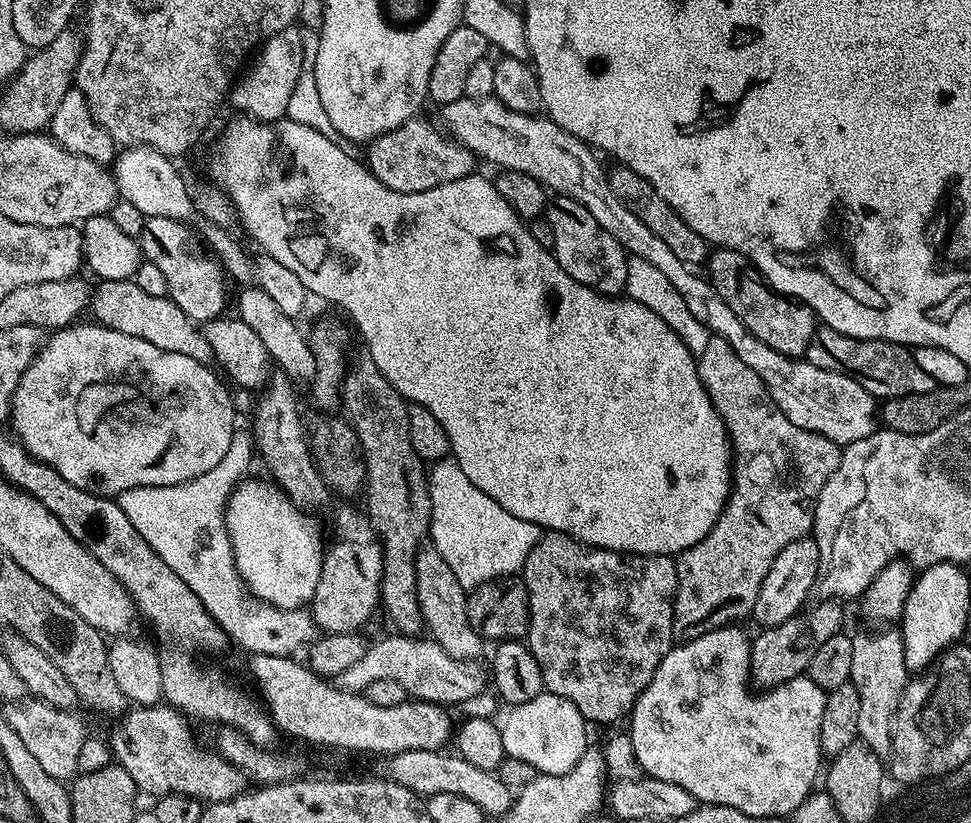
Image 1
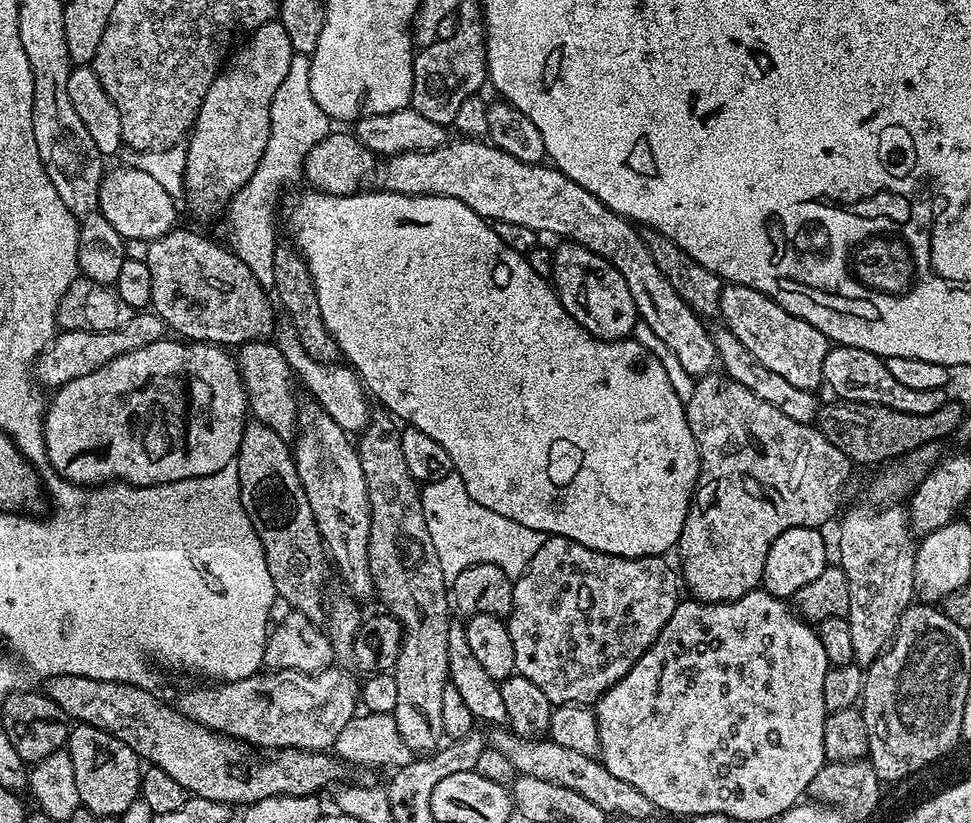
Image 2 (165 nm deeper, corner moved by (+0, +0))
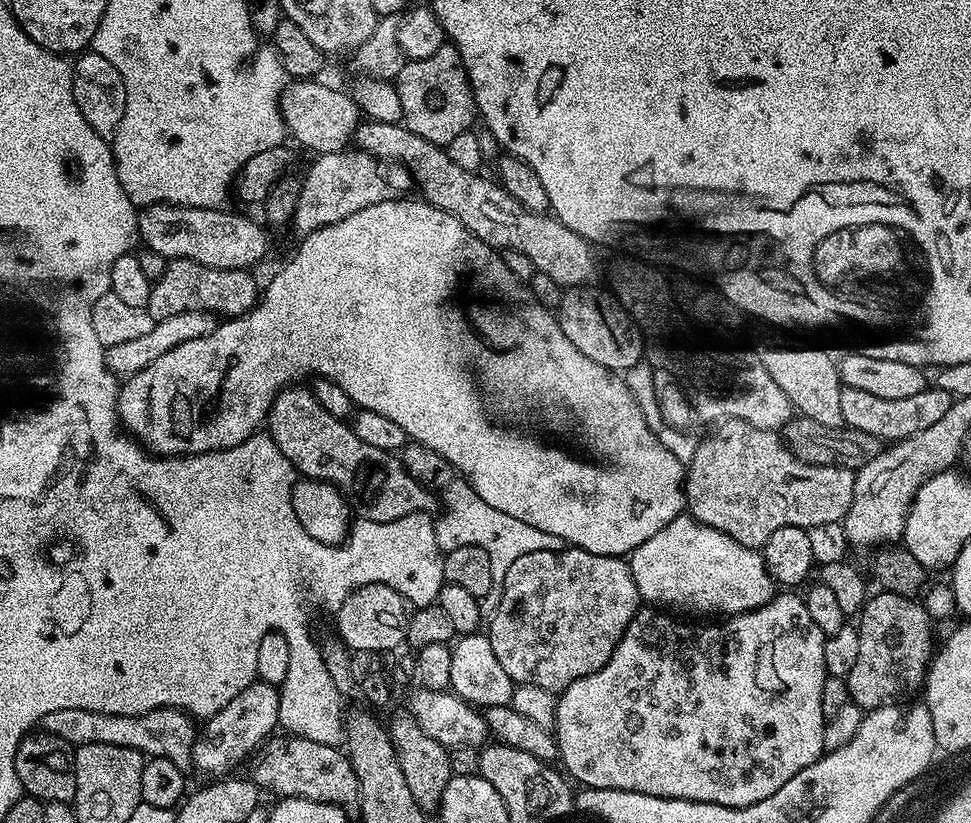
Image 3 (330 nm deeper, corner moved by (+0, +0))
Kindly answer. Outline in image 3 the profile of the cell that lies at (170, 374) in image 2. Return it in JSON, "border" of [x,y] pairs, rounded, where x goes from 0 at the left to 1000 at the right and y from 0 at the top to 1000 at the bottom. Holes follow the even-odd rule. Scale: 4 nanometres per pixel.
{"border":[[[409,241],[398,245],[389,245],[385,250],[377,250],[377,255],[369,255],[369,260],[360,260],[360,265],[352,265],[352,270],[348,270],[344,275],[336,275],[332,279],[321,282],[318,287],[312,288],[308,293],[309,303],[302,309],[301,316],[294,318],[292,327],[273,350],[271,346],[264,371],[256,379],[223,392],[222,399],[216,406],[212,406],[208,411],[200,411],[200,416],[187,416],[187,420],[179,420],[179,425],[173,425],[171,430],[167,430],[167,435],[163,435],[160,440],[154,440],[154,445],[150,445],[150,450],[142,450],[137,457],[131,458],[124,467],[124,481],[119,485],[119,498],[124,502],[125,516],[139,533],[143,535],[158,554],[203,554],[213,549],[233,547],[237,542],[245,542],[253,532],[257,532],[267,521],[264,519],[267,515],[269,519],[275,512],[276,501],[279,498],[280,490],[283,488],[286,478],[291,476],[302,464],[312,463],[309,462],[312,457],[318,456],[317,458],[320,458],[322,454],[335,457],[340,459],[340,464],[348,464],[348,469],[352,469],[352,474],[356,474],[356,479],[360,479],[363,490],[368,497],[376,501],[398,503],[398,508],[406,508],[406,513],[410,513],[410,518],[414,518],[417,527],[427,538],[439,542],[443,547],[451,547],[451,552],[455,552],[455,557],[459,557],[459,561],[465,564],[467,570],[477,582],[481,583],[483,591],[491,598],[493,605],[496,605],[496,610],[501,610],[502,614],[512,620],[517,620],[518,623],[525,625],[526,628],[533,629],[535,633],[542,634],[543,638],[550,639],[551,643],[560,644],[565,649],[573,649],[582,662],[590,666],[598,666],[608,673],[616,673],[617,676],[646,677],[657,663],[661,663],[661,659],[665,659],[665,654],[674,654],[674,649],[678,649],[678,644],[682,644],[682,639],[694,634],[694,629],[698,629],[705,621],[705,565],[686,544],[683,537],[679,535],[677,526],[667,520],[665,508],[662,507],[657,488],[651,482],[644,458],[631,452],[630,448],[624,445],[616,445],[616,440],[604,435],[604,430],[599,430],[599,425],[595,425],[595,420],[591,420],[591,416],[587,416],[587,411],[583,411],[583,406],[579,406],[579,396],[574,380],[570,375],[559,374],[554,366],[548,363],[547,354],[522,327],[521,322],[518,321],[516,307],[512,303],[505,300],[504,296],[496,295],[491,287],[484,284],[484,279],[480,279],[480,275],[476,275],[476,270],[472,270],[472,265],[459,260],[454,253],[449,253],[446,248],[441,247],[440,243],[436,241],[420,242],[424,241]]]}

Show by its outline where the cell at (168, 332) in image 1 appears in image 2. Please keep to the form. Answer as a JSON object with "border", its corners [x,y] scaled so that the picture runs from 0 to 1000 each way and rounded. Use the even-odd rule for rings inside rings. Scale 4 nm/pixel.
{"border":[[[261,509],[251,516],[241,567],[245,576],[247,614],[253,620],[270,659],[285,725],[294,729],[298,740],[308,744],[318,756],[325,756],[336,744],[334,713],[338,710],[340,676],[323,634],[319,610],[315,610],[315,598],[311,595],[305,555],[298,536],[282,527],[282,522],[269,510]]]}

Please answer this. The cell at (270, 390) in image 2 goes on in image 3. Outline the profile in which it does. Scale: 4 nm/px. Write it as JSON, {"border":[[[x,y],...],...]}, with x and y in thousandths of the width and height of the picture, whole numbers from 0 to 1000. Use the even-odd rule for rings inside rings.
{"border":[[[298,469],[284,480],[276,501],[274,525],[310,580],[334,583],[349,593],[366,616],[368,612],[375,621],[372,623],[377,632],[406,634],[423,622],[446,621],[446,599],[426,586],[405,550],[373,537],[355,512],[332,498],[320,474],[309,470],[313,469]]]}

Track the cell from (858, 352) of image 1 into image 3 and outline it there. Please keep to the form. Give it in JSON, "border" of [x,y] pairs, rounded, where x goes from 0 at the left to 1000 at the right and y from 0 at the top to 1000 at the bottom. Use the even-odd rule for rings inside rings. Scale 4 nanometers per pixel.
{"border":[[[957,469],[937,484],[904,484],[893,474],[867,470],[867,508],[870,516],[892,527],[900,527],[907,537],[932,535],[945,522],[962,518],[978,498],[982,482],[974,474]]]}

